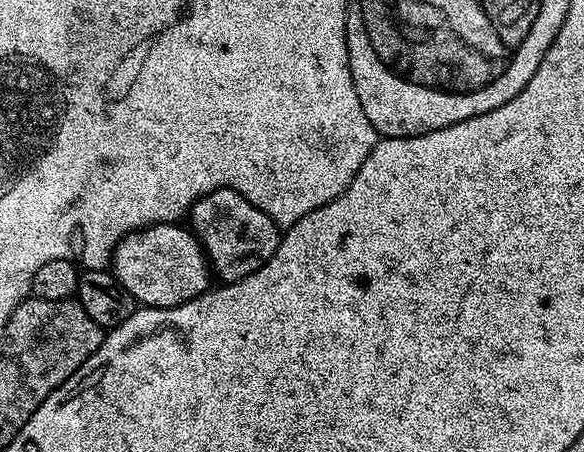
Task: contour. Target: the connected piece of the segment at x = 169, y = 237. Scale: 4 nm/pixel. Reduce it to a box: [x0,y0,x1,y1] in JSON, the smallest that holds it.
[116,224,214,307]

